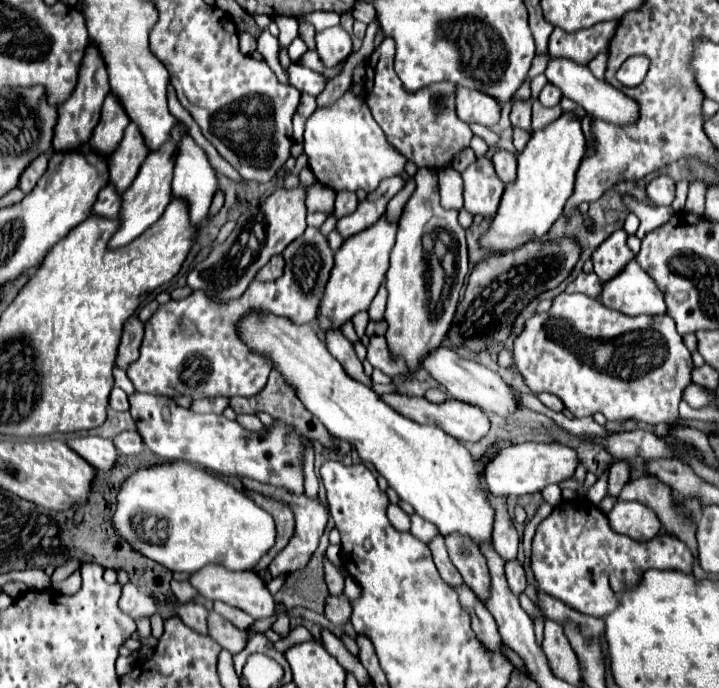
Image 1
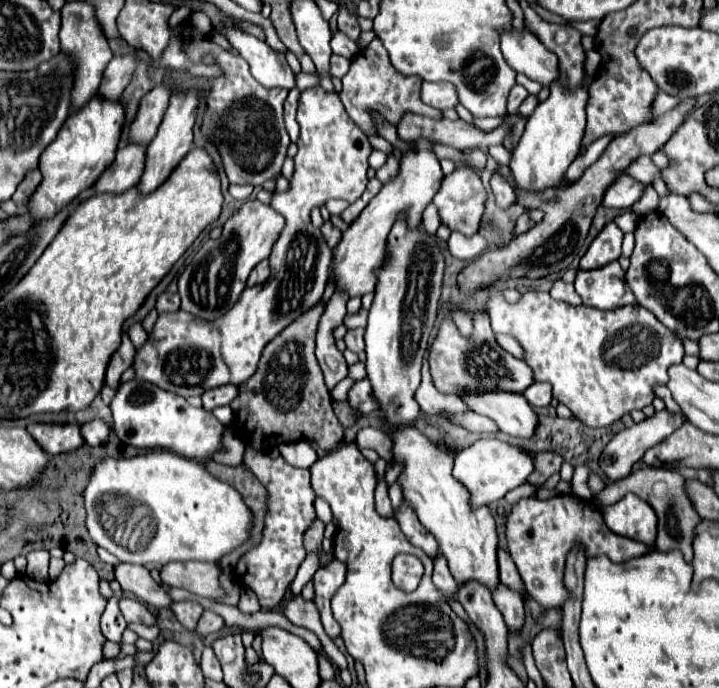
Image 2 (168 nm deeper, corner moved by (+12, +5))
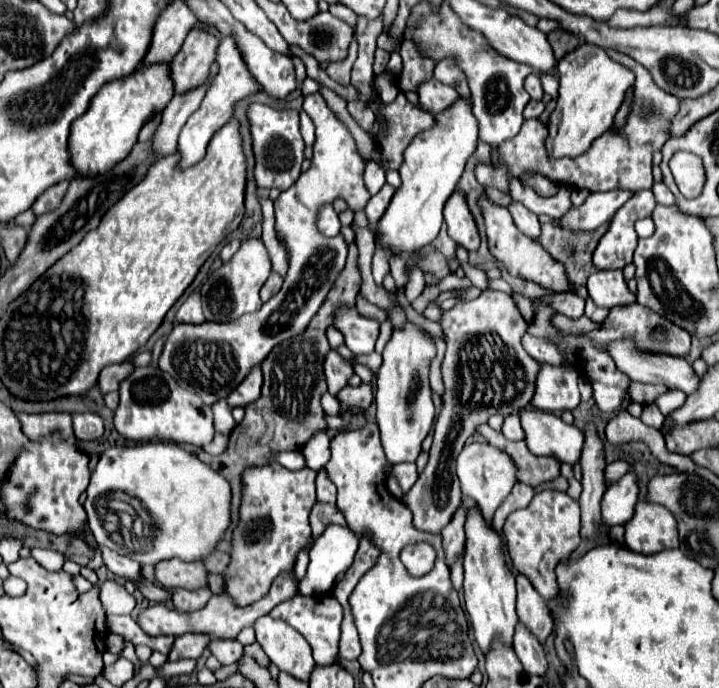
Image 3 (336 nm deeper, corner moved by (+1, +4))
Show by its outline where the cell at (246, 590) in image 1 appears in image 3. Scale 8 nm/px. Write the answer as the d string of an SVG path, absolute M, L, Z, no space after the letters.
M179 558L175 560L163 560L159 564L155 564L155 578L157 582L167 588L201 588L207 586L207 570L203 566L203 562L183 562Z

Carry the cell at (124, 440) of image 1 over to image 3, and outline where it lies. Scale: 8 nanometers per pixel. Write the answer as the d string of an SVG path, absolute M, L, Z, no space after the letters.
M73 412L73 432L77 440L97 440L103 436L103 420L93 412Z

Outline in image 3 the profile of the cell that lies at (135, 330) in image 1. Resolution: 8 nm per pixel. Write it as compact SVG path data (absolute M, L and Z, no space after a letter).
M121 362L121 364L113 364L113 366L103 368L103 372L99 374L99 380L97 380L97 386L99 386L101 394L117 390L119 382L123 378L127 378L131 374L131 370L133 370L131 362Z

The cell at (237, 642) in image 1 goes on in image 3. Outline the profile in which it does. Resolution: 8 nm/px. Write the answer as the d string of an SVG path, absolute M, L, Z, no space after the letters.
M203 586L203 588L197 588L197 590L185 590L185 588L175 588L171 598L173 598L173 604L179 612L195 612L199 608L203 608L209 598L213 596L213 592Z

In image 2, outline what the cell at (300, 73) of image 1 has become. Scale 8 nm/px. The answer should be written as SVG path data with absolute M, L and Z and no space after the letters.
M232 25L224 29L224 35L228 37L230 45L238 49L240 55L248 61L250 71L258 83L262 83L268 89L272 87L294 89L296 87L296 77L280 51L268 47L264 41L252 35L232 29Z

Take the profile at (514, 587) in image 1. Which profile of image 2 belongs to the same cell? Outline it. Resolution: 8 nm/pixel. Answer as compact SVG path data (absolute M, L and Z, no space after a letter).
M500 583L500 587L496 587L496 591L492 591L494 603L500 609L500 613L504 615L504 621L508 625L510 631L520 631L524 625L524 605L522 605L522 597L516 595L516 591L508 591L508 587L504 587L504 583Z

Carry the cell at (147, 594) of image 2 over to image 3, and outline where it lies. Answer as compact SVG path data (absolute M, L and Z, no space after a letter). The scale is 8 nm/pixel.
M45 436L43 440L27 442L19 450L1 484L1 502L5 506L5 516L35 530L47 530L49 534L69 534L73 538L79 538L89 548L101 552L103 564L113 574L137 580L141 576L141 566L135 560L111 552L109 548L101 548L101 544L97 542L87 542L87 514L79 504L79 496L87 490L89 478L89 456L75 444L75 438L63 440L61 436Z

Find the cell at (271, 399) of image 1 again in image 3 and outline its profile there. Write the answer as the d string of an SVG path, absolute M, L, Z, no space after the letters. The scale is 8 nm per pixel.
M349 246L349 256L343 272L337 276L325 304L319 308L311 324L303 334L297 334L279 346L275 346L263 360L263 390L261 398L251 402L245 410L245 418L231 432L227 450L221 456L207 456L199 452L199 458L207 462L215 472L219 472L231 484L231 514L239 510L241 502L241 472L245 466L267 464L267 456L279 450L301 450L305 442L319 430L325 430L325 412L319 398L327 392L327 382L323 374L323 360L329 352L325 338L327 326L333 324L335 312L341 306L353 306L359 294L359 268L357 268L357 246Z

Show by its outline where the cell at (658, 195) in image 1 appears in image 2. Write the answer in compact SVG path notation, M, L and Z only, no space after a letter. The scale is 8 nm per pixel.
M630 175L618 177L608 189L606 195L602 199L602 205L606 207L616 207L616 209L628 209L630 205L634 205L642 193L646 191L646 183L636 183L636 179L632 179Z

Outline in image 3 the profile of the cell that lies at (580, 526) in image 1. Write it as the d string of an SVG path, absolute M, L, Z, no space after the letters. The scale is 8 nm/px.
M543 490L535 494L527 508L515 510L505 520L503 532L507 540L507 552L511 558L513 568L527 576L533 588L545 598L551 600L557 596L557 578L555 566L561 558L571 556L571 552L578 547L580 536L580 506L571 500L565 492L557 490Z

